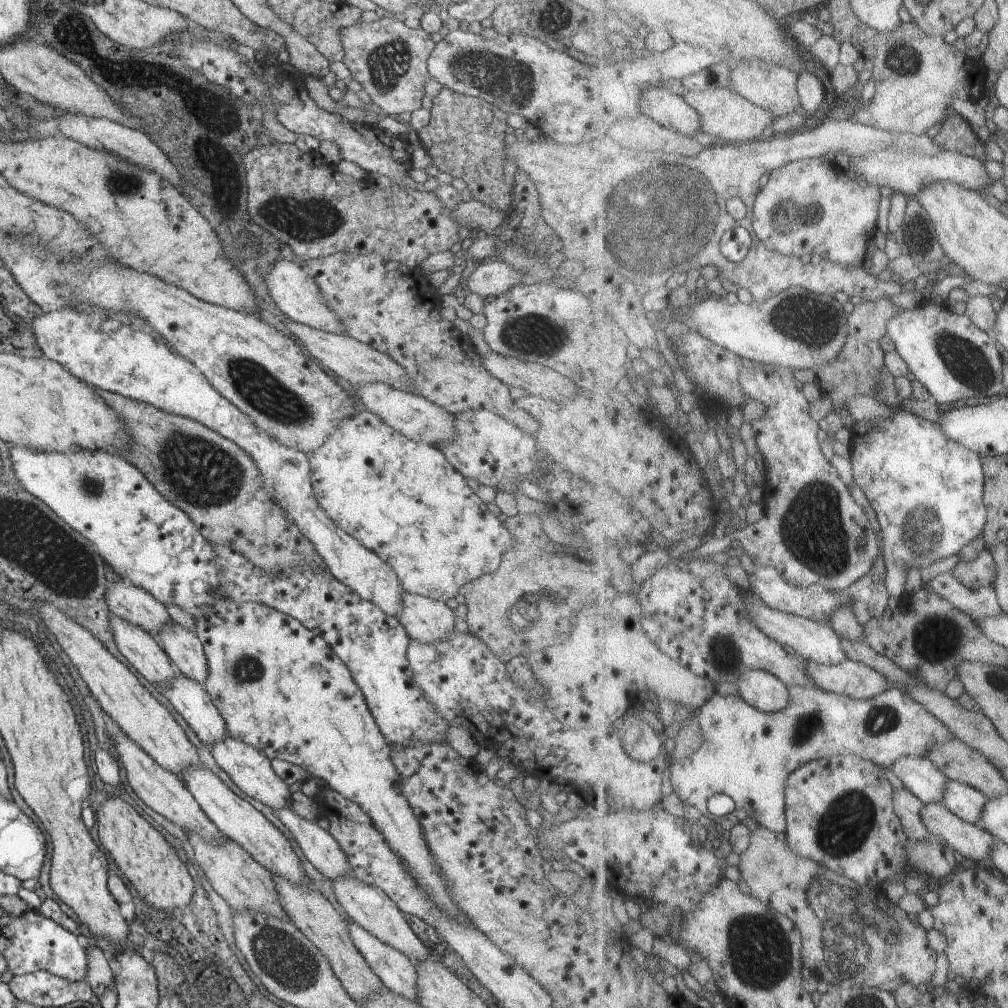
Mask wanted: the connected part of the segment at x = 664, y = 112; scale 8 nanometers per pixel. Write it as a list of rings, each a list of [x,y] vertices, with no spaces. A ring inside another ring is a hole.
[[[650,88],[642,98],[644,112],[658,122],[686,136],[702,136],[706,133],[704,116],[686,102],[684,96],[678,96],[664,88]]]

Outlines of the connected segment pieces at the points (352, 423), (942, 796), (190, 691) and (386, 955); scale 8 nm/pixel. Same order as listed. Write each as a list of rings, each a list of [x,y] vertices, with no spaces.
[[[358,409],[351,418],[346,418],[346,420],[340,422],[340,426],[331,433],[324,445],[318,448],[318,450],[314,450],[314,452],[308,452],[306,456],[310,463],[310,478],[312,479],[314,496],[316,496],[316,500],[318,500],[322,510],[326,512],[326,516],[340,530],[346,532],[348,536],[356,538],[364,548],[375,552],[384,562],[387,562],[396,573],[396,576],[398,576],[398,580],[400,580],[400,584],[402,584],[405,592],[422,595],[444,603],[448,602],[450,598],[454,598],[459,594],[458,590],[464,584],[474,582],[476,578],[496,571],[500,560],[502,560],[502,554],[508,548],[513,548],[516,545],[514,536],[508,532],[507,528],[504,528],[504,523],[500,522],[495,514],[488,510],[487,504],[484,504],[478,498],[478,495],[472,491],[472,488],[470,488],[465,480],[465,476],[446,460],[444,453],[440,449],[406,438],[400,432],[390,428],[373,412]]]
[[[906,756],[892,769],[926,805],[946,800],[951,778],[930,757]]]
[[[178,673],[176,680],[170,680],[160,690],[208,748],[230,736],[224,718],[203,685]]]
[[[354,921],[349,922],[350,936],[356,948],[362,953],[374,974],[398,996],[404,996],[410,1002],[418,1002],[416,992],[416,970],[411,960],[394,950],[392,946],[379,941]]]

